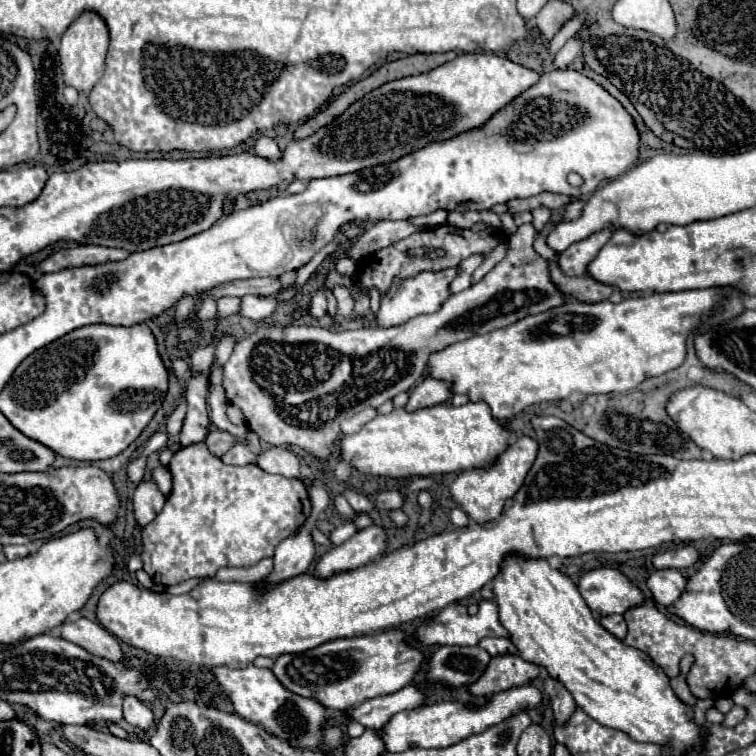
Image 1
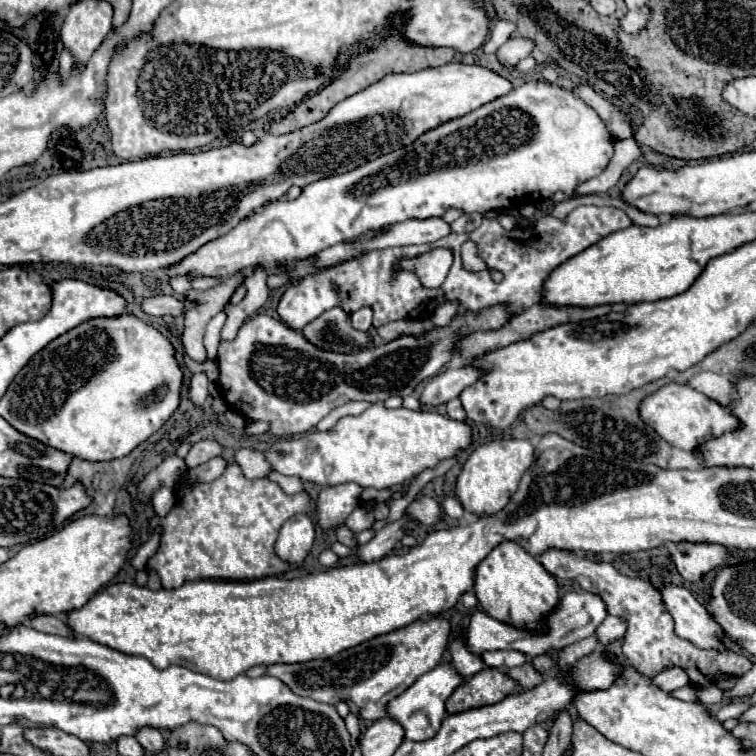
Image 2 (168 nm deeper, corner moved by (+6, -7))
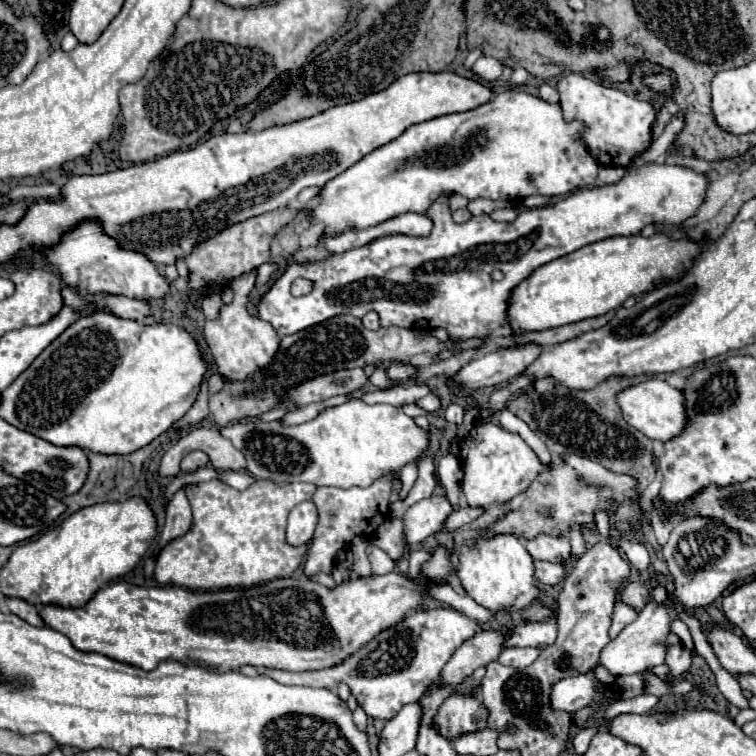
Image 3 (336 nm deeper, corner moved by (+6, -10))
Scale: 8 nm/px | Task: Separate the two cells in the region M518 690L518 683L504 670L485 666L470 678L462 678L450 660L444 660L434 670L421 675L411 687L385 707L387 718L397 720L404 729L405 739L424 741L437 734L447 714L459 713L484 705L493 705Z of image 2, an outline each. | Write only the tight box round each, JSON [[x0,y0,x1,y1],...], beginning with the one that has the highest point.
[[385,660,464,741],[446,666,518,714]]

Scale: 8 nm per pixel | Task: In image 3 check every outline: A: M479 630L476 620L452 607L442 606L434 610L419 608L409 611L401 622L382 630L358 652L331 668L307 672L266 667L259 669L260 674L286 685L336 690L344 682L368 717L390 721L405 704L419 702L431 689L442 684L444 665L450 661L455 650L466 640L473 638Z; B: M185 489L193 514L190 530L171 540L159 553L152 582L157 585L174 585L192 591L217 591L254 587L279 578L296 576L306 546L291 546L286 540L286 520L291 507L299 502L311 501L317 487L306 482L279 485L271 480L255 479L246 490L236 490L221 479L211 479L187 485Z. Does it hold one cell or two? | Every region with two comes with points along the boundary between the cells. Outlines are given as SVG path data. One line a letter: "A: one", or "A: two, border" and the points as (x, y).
A: one
B: one

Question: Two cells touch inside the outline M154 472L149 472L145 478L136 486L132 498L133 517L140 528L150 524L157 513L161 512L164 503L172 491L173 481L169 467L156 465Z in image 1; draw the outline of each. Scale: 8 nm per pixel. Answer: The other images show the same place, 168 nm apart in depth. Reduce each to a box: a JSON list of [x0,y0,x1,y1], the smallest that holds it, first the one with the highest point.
[[149,464,173,497],[132,477,167,528]]

